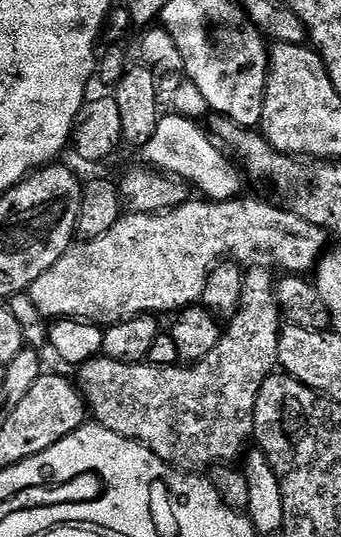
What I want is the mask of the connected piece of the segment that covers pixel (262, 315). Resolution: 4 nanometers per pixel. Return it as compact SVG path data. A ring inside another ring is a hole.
M255 264L244 273L241 304L237 308L234 318L226 323L225 329L220 333L217 344L209 352L209 356L205 356L200 362L194 364L176 364L173 366L153 366L148 361L122 362L121 360L113 360L106 356L100 356L78 367L77 374L79 374L79 378L77 377L77 385L80 394L83 395L83 399L87 402L90 417L98 425L109 428L109 432L117 432L117 436L125 436L129 440L140 442L141 445L149 447L161 461L167 463L168 466L174 466L180 472L207 472L213 466L234 463L236 461L234 458L237 457L236 459L238 459L248 449L249 443L252 441L255 433L255 405L257 404L257 396L261 392L265 380L270 374L276 373L279 366L281 315L279 305L277 304L277 296L275 295L277 278L276 275L271 275L266 268L268 269L266 265Z

